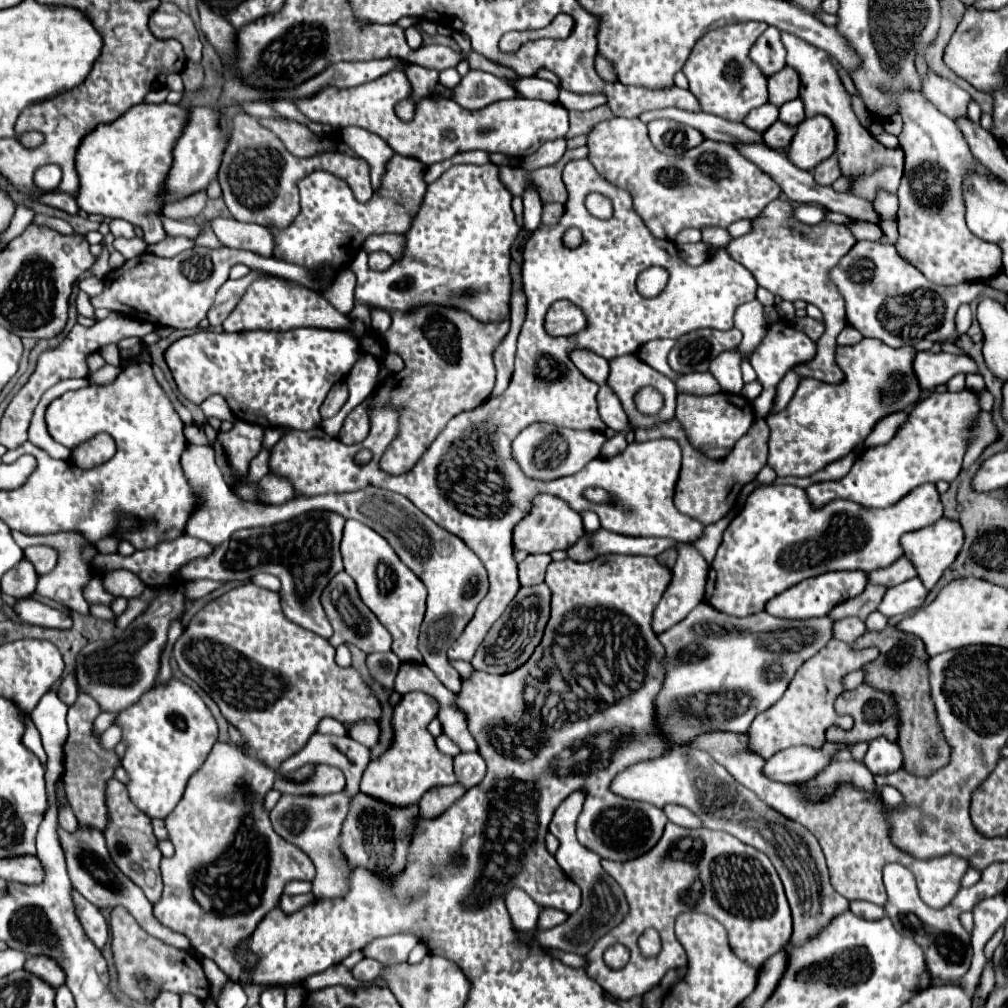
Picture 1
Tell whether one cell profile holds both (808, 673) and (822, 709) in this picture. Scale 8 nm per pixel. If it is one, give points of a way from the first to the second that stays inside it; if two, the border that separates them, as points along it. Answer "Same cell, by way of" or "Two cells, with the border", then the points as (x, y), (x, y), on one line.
Same cell, by way of (820, 686)

